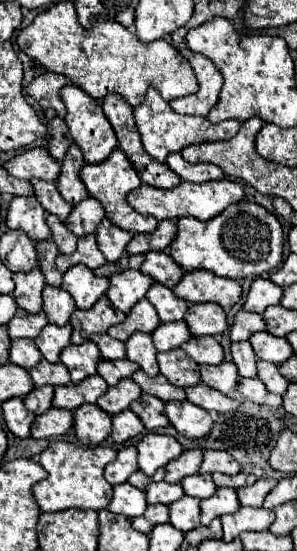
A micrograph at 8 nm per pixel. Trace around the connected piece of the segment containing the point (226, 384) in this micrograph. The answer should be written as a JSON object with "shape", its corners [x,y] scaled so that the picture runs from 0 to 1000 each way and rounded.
{"shape":[[[744,657],[731,664],[677,661],[670,675],[677,675],[677,693],[737,708],[744,715],[778,715],[798,701],[805,679],[798,679],[798,664],[785,664],[785,657]]]}

